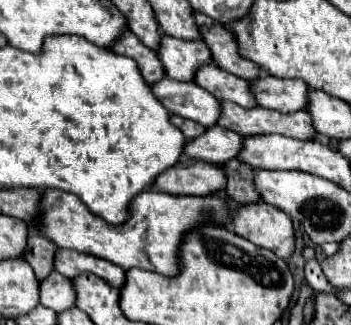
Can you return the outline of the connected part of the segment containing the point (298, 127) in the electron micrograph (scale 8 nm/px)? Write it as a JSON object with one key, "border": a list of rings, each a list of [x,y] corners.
{"border":[[[229,101],[221,103],[221,117],[217,123],[239,135],[279,133],[295,139],[311,139],[315,135],[315,129],[311,127],[311,117],[307,111],[277,113],[275,109],[265,109],[265,107],[243,109]]]}

